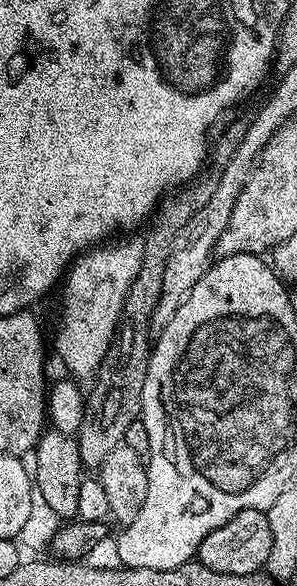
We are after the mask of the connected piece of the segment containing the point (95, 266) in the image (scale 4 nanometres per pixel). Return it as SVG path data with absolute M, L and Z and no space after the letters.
M96 244L83 251L74 259L73 265L66 271L67 295L63 298L63 327L55 338L55 350L63 361L63 366L72 379L87 384L94 379L96 372L101 368L101 360L109 352L112 342L115 341L117 331L123 318L123 301L141 270L143 259L142 245L135 246L107 246L111 244Z

